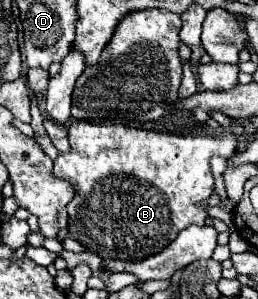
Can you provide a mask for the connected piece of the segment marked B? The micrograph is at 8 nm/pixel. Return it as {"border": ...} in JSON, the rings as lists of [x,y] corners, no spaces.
{"border":[[[73,120],[69,126],[69,154],[59,154],[53,166],[55,178],[73,182],[75,198],[67,204],[69,236],[85,246],[85,250],[105,258],[137,262],[145,260],[169,246],[177,234],[189,224],[203,224],[207,212],[199,208],[213,190],[215,180],[211,174],[211,156],[231,158],[237,148],[237,136],[227,132],[219,136],[173,136],[151,130],[127,128],[123,124],[95,124]]]}

